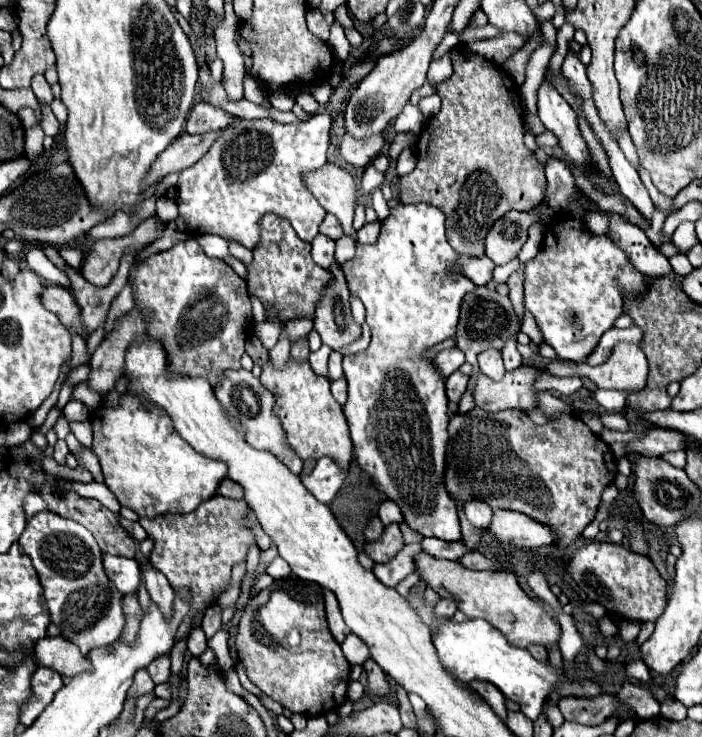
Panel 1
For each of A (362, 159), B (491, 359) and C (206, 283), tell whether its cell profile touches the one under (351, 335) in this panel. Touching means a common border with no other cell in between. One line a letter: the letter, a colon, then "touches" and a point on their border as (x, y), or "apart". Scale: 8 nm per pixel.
A: apart
B: apart
C: apart

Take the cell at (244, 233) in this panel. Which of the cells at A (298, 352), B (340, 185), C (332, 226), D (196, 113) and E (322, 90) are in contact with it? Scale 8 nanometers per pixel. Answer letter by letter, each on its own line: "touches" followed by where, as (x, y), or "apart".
A: apart
B: touches (310, 191)
C: touches (321, 222)
D: touches (226, 125)
E: touches (329, 98)

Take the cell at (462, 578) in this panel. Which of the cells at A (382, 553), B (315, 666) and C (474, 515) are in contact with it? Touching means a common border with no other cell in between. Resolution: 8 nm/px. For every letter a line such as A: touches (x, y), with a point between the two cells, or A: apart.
A: apart
B: apart
C: apart

